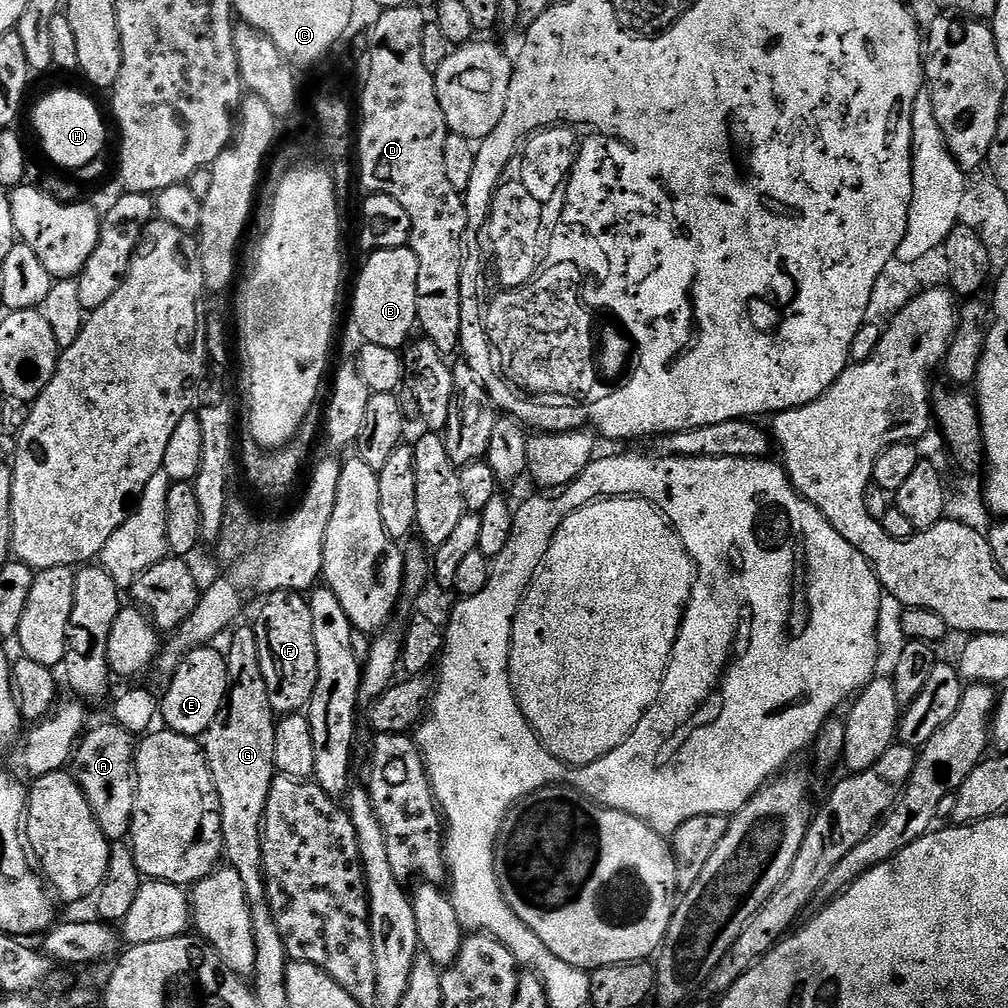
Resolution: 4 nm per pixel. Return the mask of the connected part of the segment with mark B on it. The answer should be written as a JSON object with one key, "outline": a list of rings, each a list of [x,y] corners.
{"outline":[[[411,246],[394,250],[378,250],[367,253],[364,265],[360,268],[360,277],[356,280],[356,289],[352,292],[352,320],[360,331],[360,340],[374,346],[386,346],[403,349],[413,335],[416,323],[416,303],[418,302],[418,258]]]}

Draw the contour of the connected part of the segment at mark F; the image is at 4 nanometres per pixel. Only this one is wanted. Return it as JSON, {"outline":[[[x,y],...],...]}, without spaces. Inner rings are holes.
{"outline":[[[270,592],[263,597],[264,605],[256,612],[256,621],[254,627],[256,630],[256,641],[258,642],[258,662],[262,670],[262,678],[266,682],[268,691],[268,701],[272,707],[273,713],[276,714],[300,714],[307,709],[308,704],[312,701],[314,686],[318,682],[318,650],[314,646],[314,618],[310,618],[310,606],[307,599],[299,592]]]}

